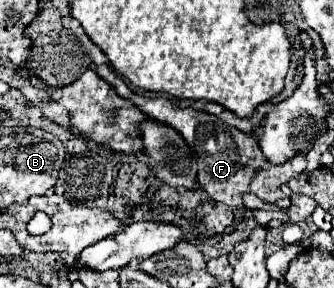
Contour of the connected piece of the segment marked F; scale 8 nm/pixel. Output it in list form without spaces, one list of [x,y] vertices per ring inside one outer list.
[[[94,65],[94,71],[104,81],[108,81],[116,89],[116,93],[120,97],[132,101],[142,113],[146,113],[148,117],[160,119],[166,125],[176,127],[176,131],[190,145],[192,155],[196,155],[198,183],[208,193],[208,197],[218,201],[218,203],[226,203],[230,207],[240,207],[242,205],[242,193],[254,193],[262,201],[280,207],[282,205],[282,191],[280,191],[280,187],[284,183],[288,183],[292,177],[300,175],[304,171],[304,167],[306,167],[306,159],[304,159],[302,153],[296,153],[292,159],[286,159],[284,163],[274,165],[274,163],[270,163],[264,157],[264,153],[258,147],[258,139],[254,135],[242,133],[240,129],[226,125],[216,115],[204,113],[204,111],[194,109],[194,107],[184,107],[184,109],[176,107],[176,103],[172,103],[166,97],[138,95],[138,93],[130,91],[130,87],[120,79],[120,75],[116,75],[108,65]]]

